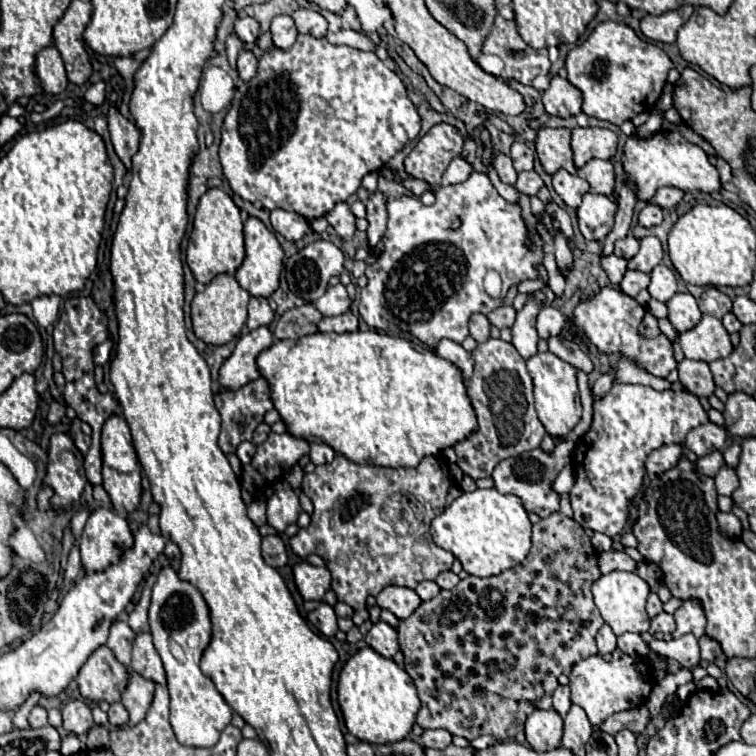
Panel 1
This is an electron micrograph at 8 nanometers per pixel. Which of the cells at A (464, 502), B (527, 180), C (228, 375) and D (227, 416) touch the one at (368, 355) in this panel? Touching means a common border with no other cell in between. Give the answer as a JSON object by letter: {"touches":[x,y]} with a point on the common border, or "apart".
{"A":"apart","B":"apart","C":{"touches":[257,356]},"D":{"touches":[269,390]}}

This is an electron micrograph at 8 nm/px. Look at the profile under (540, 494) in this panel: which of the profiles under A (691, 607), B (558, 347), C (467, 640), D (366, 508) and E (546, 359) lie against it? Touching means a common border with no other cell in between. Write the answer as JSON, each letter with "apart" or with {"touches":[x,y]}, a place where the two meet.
{"A":"apart","B":{"touches":[583,371]},"C":{"touches":[551,513]},"D":"apart","E":{"touches":[580,402]}}

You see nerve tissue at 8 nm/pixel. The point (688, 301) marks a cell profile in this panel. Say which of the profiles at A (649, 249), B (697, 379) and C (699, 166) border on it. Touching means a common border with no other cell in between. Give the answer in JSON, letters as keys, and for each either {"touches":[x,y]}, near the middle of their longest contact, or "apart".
{"A":"apart","B":"apart","C":"apart"}

